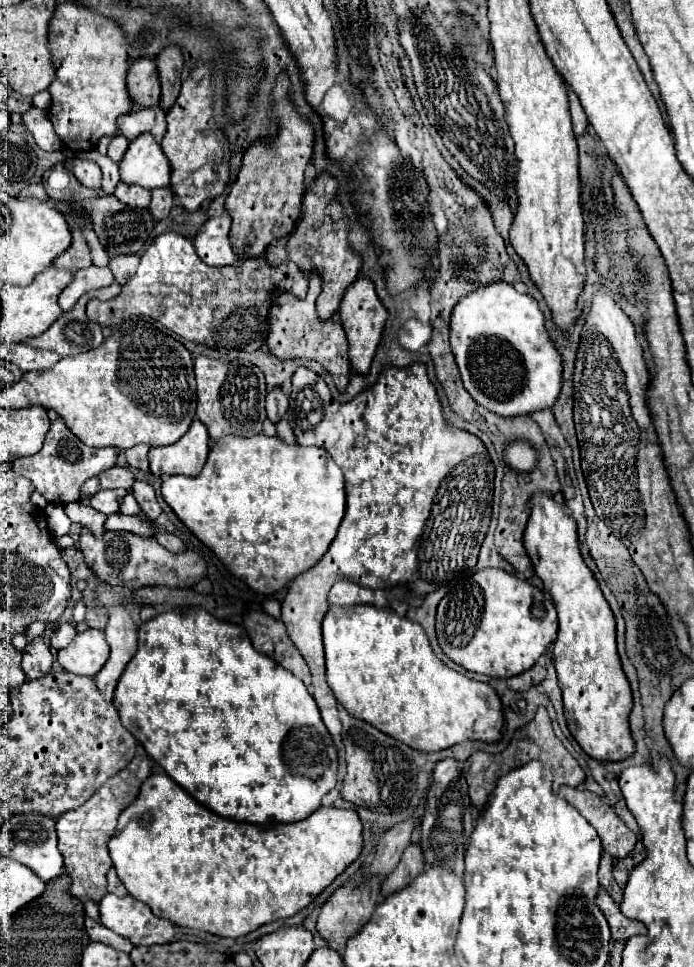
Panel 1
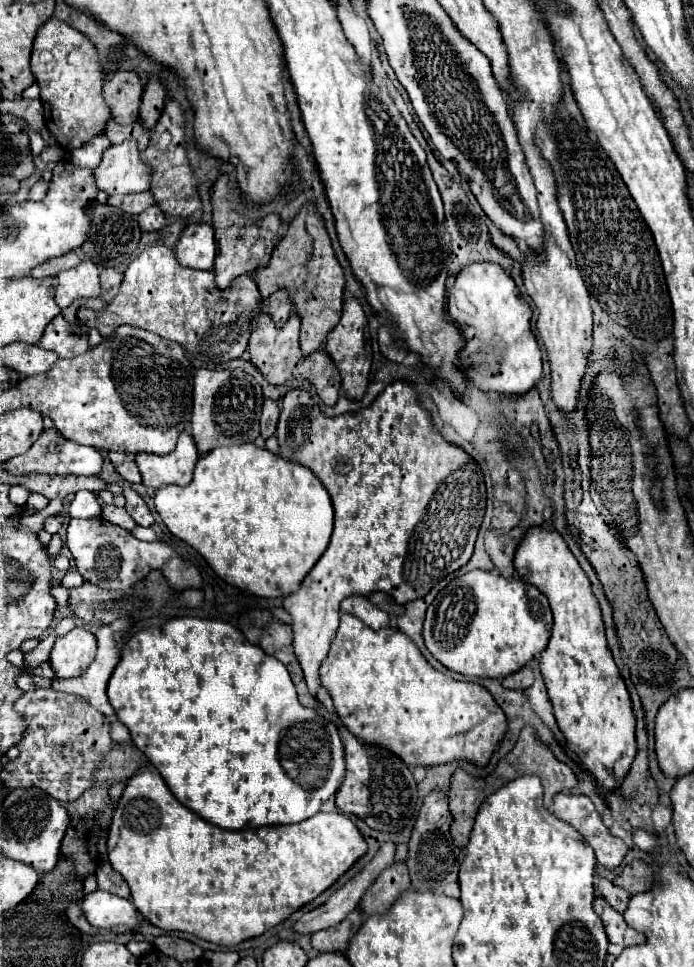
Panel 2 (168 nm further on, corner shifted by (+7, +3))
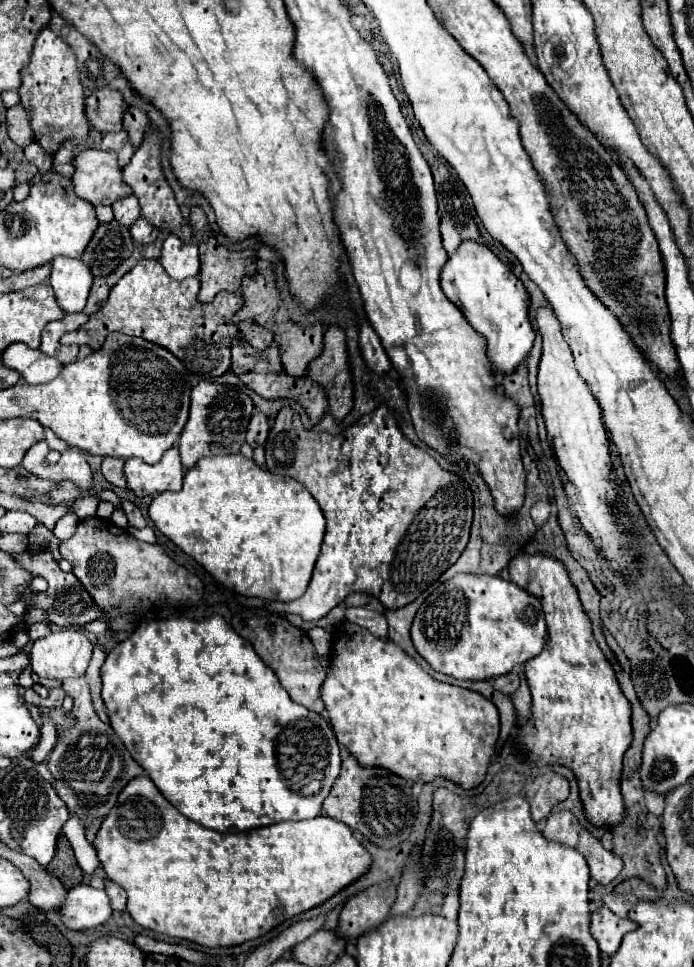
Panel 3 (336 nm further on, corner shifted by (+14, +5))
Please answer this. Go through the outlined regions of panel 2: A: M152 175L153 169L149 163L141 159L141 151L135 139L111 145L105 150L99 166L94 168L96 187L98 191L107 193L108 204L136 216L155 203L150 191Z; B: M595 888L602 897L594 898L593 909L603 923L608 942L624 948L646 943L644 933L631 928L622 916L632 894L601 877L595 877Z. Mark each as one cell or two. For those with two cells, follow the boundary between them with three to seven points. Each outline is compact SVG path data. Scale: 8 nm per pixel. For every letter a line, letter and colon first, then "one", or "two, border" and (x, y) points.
A: two, border (149, 190), (114, 194), (108, 197)
B: two, border (601, 897), (611, 905), (621, 913)

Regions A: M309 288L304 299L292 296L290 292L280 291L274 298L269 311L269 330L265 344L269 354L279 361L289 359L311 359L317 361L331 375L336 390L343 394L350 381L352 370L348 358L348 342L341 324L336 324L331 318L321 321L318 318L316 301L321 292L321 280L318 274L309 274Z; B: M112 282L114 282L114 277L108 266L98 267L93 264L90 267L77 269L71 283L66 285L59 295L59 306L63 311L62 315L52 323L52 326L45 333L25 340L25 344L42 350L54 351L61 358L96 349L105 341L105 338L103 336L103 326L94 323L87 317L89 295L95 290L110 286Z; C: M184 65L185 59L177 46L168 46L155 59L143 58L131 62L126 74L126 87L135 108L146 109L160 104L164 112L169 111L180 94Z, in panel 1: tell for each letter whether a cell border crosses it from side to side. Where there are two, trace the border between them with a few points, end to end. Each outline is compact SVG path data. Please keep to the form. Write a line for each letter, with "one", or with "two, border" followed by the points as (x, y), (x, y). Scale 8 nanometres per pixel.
A: one
B: two, border (88, 295), (86, 293), (72, 308), (63, 312)
C: two, border (153, 59), (160, 85), (159, 103)

